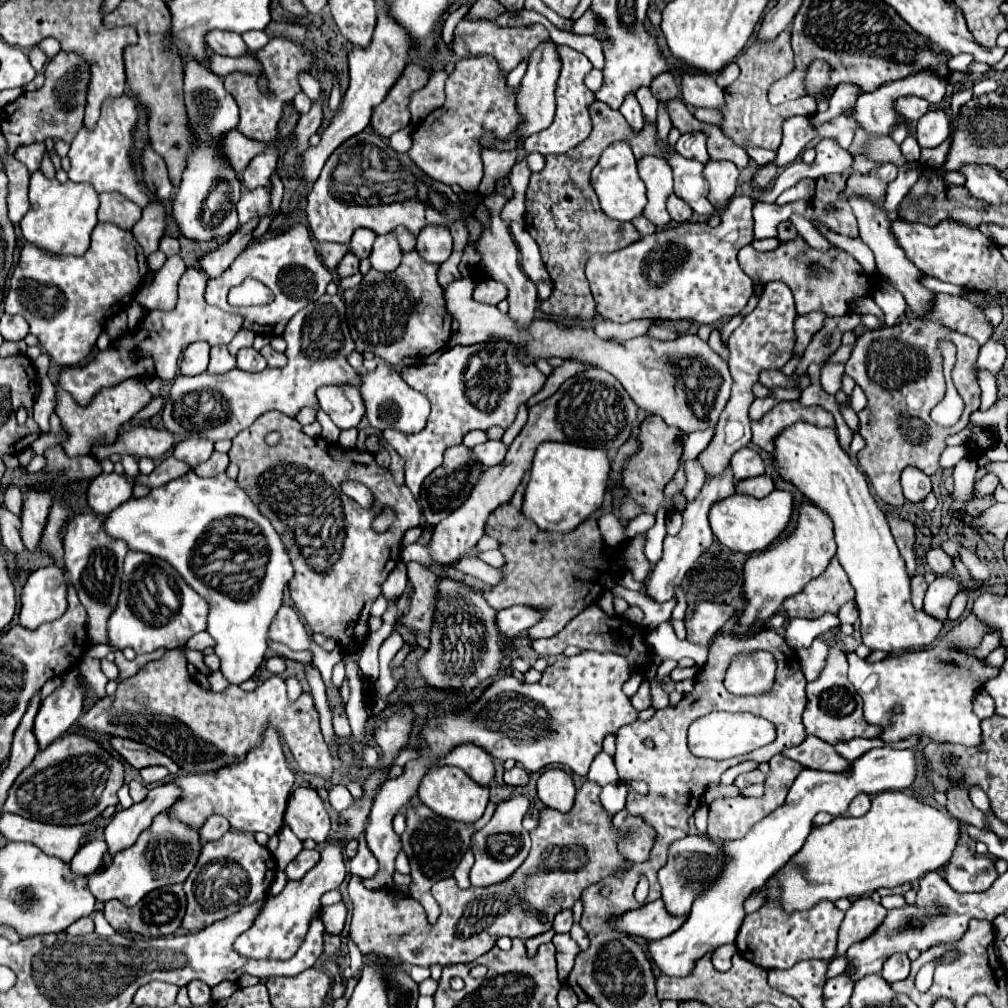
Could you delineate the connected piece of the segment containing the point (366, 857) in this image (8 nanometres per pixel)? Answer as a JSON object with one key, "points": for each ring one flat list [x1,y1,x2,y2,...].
{"points":[[361,836,361,838,359,838,359,842,361,842,361,848,359,848,357,856,351,860,351,864,349,864,349,872,351,872,353,876,371,878,371,876,375,876,375,872,377,872,377,868,379,868,379,864,377,864,375,856,371,854,371,850,367,848,365,836]]}

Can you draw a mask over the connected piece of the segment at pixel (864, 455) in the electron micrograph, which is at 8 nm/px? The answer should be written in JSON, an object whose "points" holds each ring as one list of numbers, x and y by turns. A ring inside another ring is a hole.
{"points":[[903,318,893,328,885,326,859,336,853,354,845,364,845,374,849,374,861,386,869,400,867,408,859,412,859,434,867,440,867,446,857,454,857,460,871,480,875,494,891,506,905,504,905,496,899,484,901,472,907,466,915,466,927,476,935,474,939,470,939,456,945,450,945,438,969,424,969,416,961,416,955,426,943,428,935,426,929,416,945,396,943,358,939,352,941,340,951,340,955,346,959,344,959,354,971,354,971,346,973,354,977,354,979,344,969,336,963,336,955,330,951,332,931,320]]}

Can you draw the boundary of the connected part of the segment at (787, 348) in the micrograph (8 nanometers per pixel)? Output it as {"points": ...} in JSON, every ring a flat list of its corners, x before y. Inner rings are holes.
{"points":[[767,282,757,308,749,316,745,316,741,326,731,334,729,370,733,376,733,392,719,416,711,444,699,456,699,462,703,464,707,474,721,474,725,470,725,464,731,460,731,456,751,442,751,420,747,412,751,402,755,400,753,386,759,382,759,374,763,370,783,368,791,360,793,346,795,346,795,332,793,332,795,318,797,312,795,312,795,302,789,286,783,282]]}

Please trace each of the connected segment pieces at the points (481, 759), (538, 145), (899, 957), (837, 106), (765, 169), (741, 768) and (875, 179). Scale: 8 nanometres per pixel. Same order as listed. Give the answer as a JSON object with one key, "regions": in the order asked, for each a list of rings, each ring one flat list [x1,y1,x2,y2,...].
{"regions":[[[463,742,463,744,455,746,447,756,439,758,435,764,437,766,445,766,445,764,457,766,457,768,465,770,475,782,479,782,483,786,487,786,495,776,491,756,483,748,479,748,475,744,469,744,469,742]],[[559,46,559,54,561,54,561,76,557,82,557,114,555,120,549,128,531,134,525,140,525,152,539,152,539,154,563,154,571,148,575,148,579,142,583,142,589,132,591,132,591,118,589,118,589,106,595,102,593,92,583,84,583,78,589,74,589,70,593,68,591,62,587,60,587,56,583,56,581,52,575,52,569,46]],[[895,954,891,958,887,958,885,966,883,966,883,978,893,984,893,982,899,982,899,980,905,980,909,976,909,958,907,954]],[[841,84,835,90,835,94,831,96,831,100,829,100,829,110,827,112,817,112,815,116,811,116,813,126,819,126,819,124,823,124,823,122,827,122,827,120,843,114,843,110,849,108,849,104,853,104,857,96,859,96,857,86,853,86,853,84]],[[765,164,765,166,761,166,761,168,755,172,755,182,757,182,761,188,765,188,775,176,777,176,777,166]],[[743,762,743,764,737,764,737,766,733,766,733,768,725,770,725,772,721,774,721,778,719,778,719,782,717,782,717,784,709,784,707,788,715,788,715,786,729,786,729,784,733,784,733,782,735,782,735,778,737,778,739,774,749,772,749,770,753,770,753,768,757,768,757,764,755,764,755,762]],[[883,164,879,168,879,172,873,172,871,176,861,176,861,174,851,174,847,180,847,188,845,188,845,198,851,196,865,196,871,198,873,202,881,204,885,202,885,192,887,192,887,184,891,180,895,180,897,176,897,168,893,164]]]}

